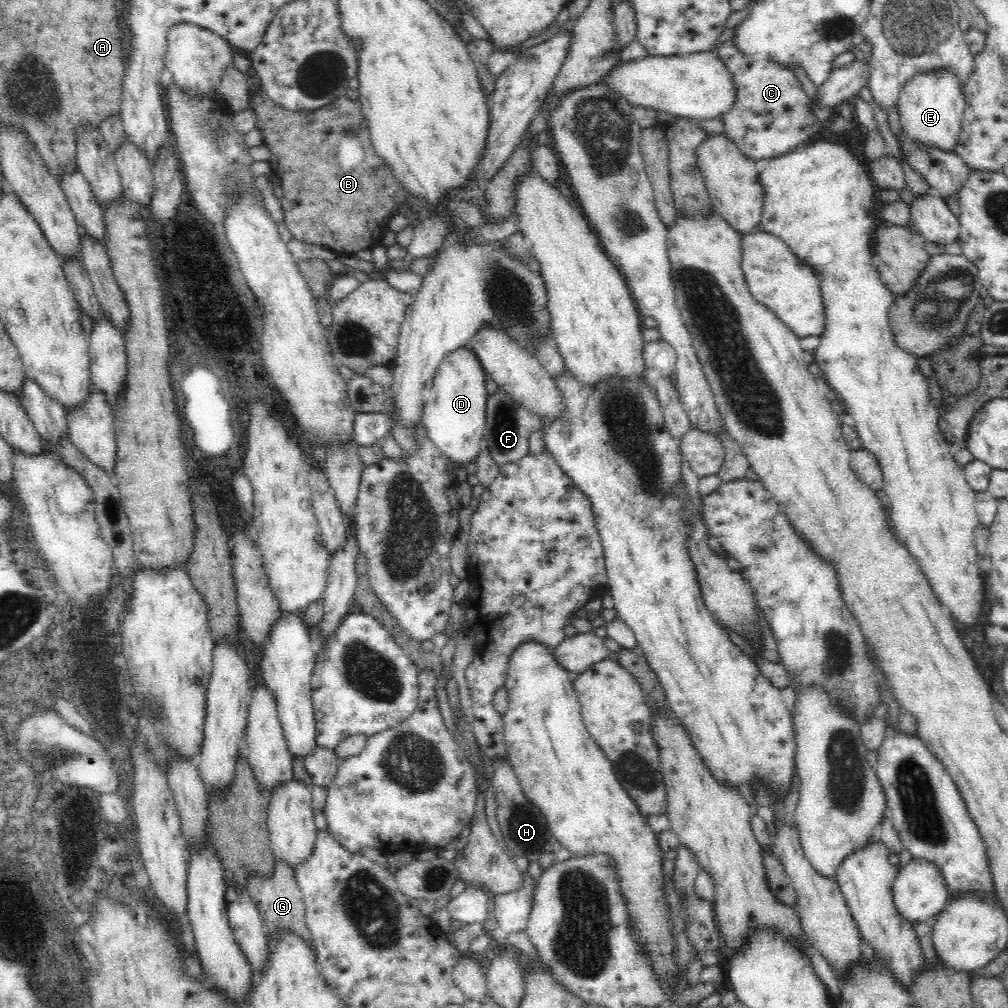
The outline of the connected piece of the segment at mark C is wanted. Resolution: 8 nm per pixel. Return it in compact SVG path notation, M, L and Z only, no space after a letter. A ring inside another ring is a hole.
M726 40L718 50L736 89L732 108L719 116L724 124L723 134L736 143L744 156L755 161L776 158L808 144L808 140L820 132L822 123L812 113L809 98L794 71L768 56L744 55L734 41Z

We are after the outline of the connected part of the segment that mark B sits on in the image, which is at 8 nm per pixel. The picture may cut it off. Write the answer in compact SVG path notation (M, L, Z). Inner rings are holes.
M256 82L250 93L249 104L254 111L256 128L262 134L263 143L271 150L268 162L272 172L280 179L279 196L284 210L284 220L292 238L310 243L318 250L332 249L336 254L346 255L380 245L389 218L403 209L402 202L408 192L399 182L396 182L389 166L376 154L360 101L348 99L346 96L336 98L330 104L313 112L304 112L306 114L306 122L304 122L304 116L300 116L300 112L298 114L294 114L294 111L288 112L288 109L274 102ZM288 154L290 156L302 154L304 172L298 172L300 170L298 160L288 160L288 164L292 162L290 168L280 166L283 157L287 157Z

